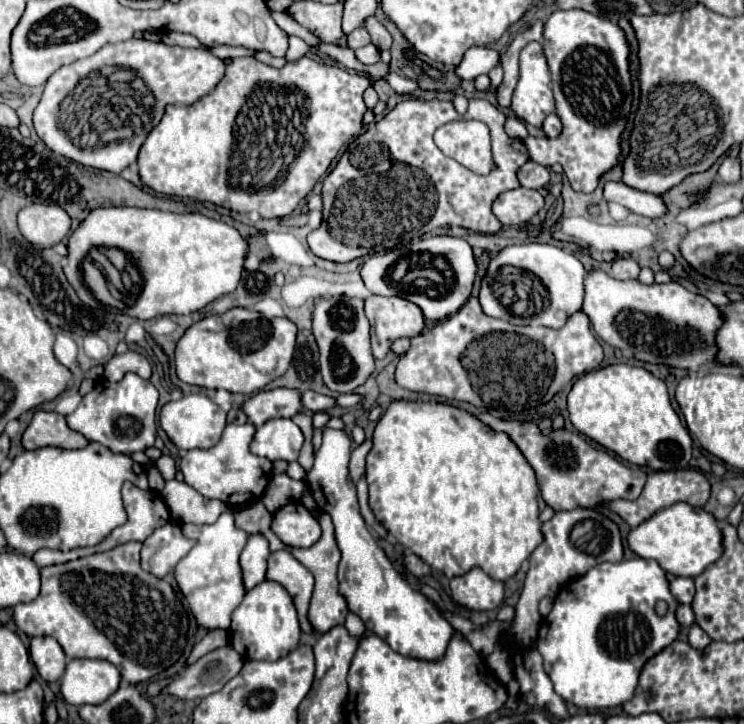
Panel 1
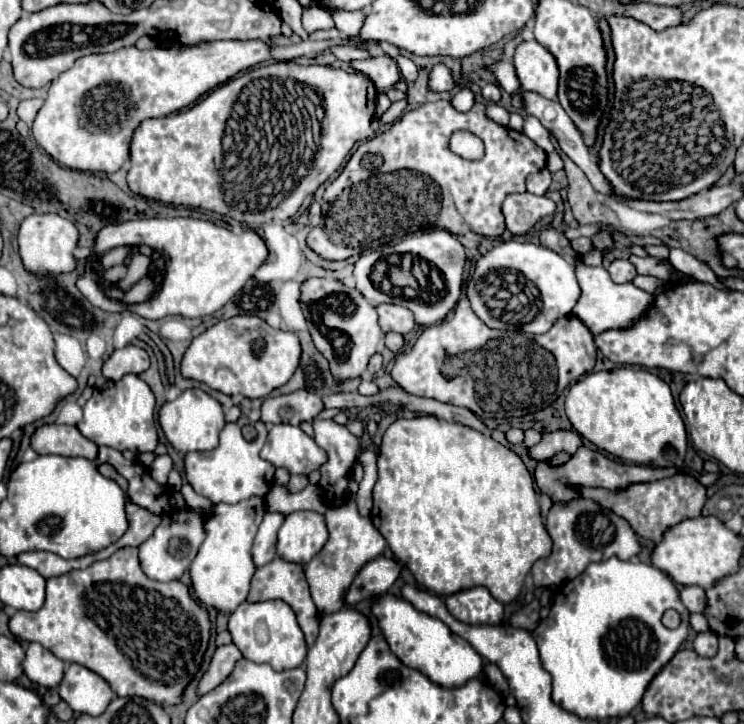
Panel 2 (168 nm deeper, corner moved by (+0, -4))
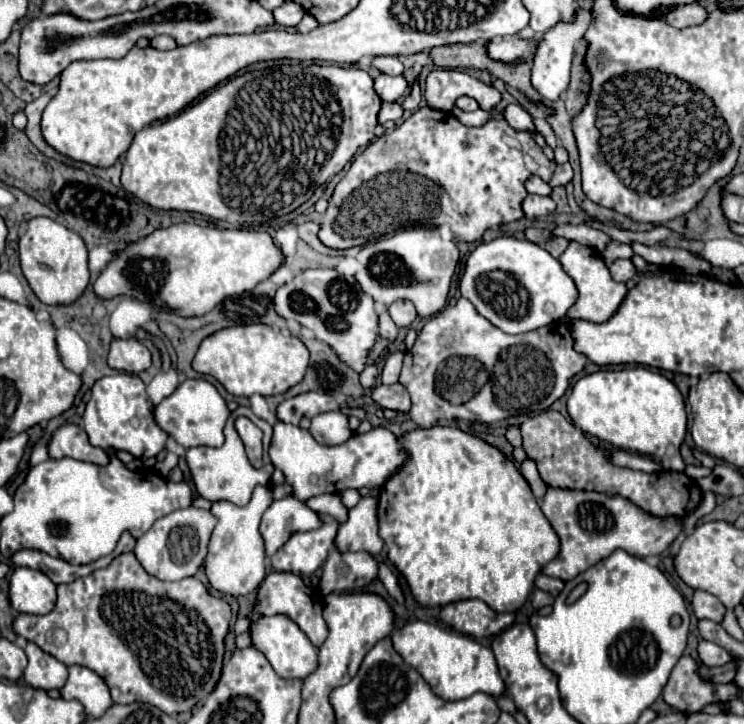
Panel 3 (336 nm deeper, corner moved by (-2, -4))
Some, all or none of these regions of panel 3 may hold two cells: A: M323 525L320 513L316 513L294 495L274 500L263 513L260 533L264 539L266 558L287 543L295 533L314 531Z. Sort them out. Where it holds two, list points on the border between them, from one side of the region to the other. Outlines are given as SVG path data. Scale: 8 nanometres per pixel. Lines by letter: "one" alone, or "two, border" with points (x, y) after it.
A: one

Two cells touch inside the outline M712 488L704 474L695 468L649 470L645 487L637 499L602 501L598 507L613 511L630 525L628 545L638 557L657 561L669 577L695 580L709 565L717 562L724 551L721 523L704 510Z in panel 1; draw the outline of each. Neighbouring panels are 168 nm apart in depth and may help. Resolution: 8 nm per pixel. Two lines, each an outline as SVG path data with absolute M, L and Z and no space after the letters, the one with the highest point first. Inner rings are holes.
M686 468L670 471L654 471L649 470L646 479L645 487L641 493L641 496L634 500L617 499L602 501L598 504L598 507L608 509L616 513L621 519L623 519L631 528L638 527L641 523L647 521L647 519L653 517L655 513L659 513L662 509L667 509L675 503L687 503L695 508L704 508L713 486L710 485L704 474L695 468Z
M681 502L662 509L638 527L632 528L627 541L638 557L657 561L669 577L689 577L695 580L723 554L724 538L720 526L718 519L704 508Z

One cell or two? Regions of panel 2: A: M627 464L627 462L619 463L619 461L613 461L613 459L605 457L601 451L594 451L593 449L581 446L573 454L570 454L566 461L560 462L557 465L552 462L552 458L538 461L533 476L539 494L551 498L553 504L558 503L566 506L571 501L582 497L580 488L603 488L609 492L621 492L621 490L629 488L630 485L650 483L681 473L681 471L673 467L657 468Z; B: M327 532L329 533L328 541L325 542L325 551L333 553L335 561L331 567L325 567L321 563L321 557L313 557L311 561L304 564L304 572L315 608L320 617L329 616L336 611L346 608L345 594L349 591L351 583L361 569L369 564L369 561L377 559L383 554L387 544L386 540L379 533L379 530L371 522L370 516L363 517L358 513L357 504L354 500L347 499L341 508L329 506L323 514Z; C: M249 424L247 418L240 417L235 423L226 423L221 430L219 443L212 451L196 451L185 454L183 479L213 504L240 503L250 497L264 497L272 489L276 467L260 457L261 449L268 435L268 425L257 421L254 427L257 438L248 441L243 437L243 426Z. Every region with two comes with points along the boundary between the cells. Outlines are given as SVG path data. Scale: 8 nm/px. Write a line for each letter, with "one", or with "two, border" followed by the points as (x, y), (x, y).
A: one
B: one
C: one

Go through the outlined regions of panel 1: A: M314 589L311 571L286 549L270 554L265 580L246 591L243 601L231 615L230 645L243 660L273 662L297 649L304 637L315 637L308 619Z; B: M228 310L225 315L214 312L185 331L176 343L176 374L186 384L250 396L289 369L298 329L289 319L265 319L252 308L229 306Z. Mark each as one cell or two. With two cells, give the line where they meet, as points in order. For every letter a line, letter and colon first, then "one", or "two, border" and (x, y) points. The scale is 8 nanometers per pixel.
A: two, border (265, 580), (274, 580), (279, 583), (292, 598), (303, 637)
B: one

